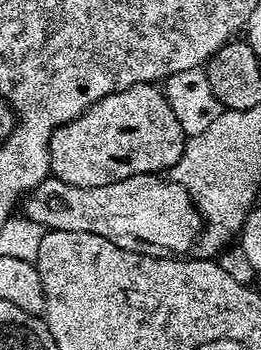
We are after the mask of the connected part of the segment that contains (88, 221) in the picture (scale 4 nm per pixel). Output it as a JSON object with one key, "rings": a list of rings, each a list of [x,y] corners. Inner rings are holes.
{"rings":[[[161,174],[133,175],[108,185],[81,187],[47,177],[21,200],[21,214],[52,231],[96,233],[141,255],[182,257],[195,246],[204,220],[188,189]]]}

